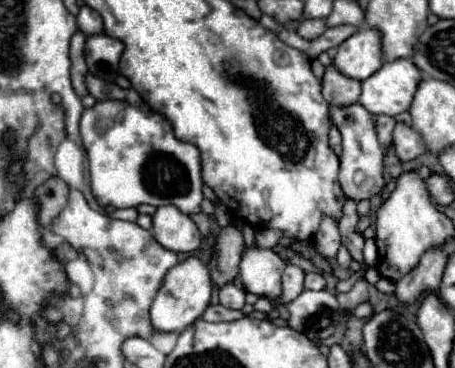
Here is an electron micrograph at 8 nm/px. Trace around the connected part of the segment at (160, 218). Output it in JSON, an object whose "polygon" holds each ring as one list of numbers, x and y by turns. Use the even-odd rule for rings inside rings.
{"polygon":[[172,205,158,207,152,221,154,221,152,233,154,233,156,241,160,245,164,245,164,249,174,251,178,255,200,249,202,235,198,231,198,227,194,225,194,221,188,215,180,213,176,207,172,207]]}

